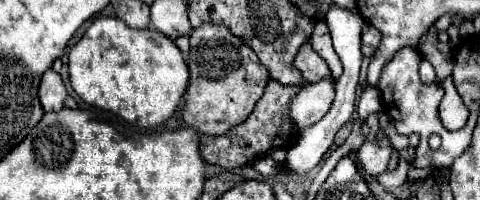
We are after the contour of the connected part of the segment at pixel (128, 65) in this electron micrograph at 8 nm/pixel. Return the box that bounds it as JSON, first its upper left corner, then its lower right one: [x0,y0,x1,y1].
[68,17,190,129]

